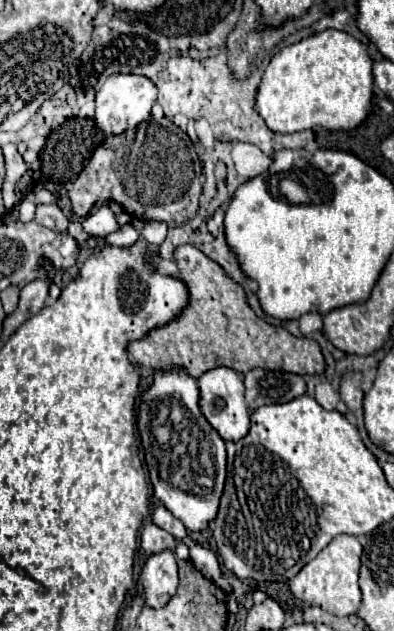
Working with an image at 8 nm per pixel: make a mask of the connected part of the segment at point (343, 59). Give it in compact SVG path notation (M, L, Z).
M324 30L306 40L300 40L298 44L286 46L272 58L262 76L262 84L256 96L258 114L266 120L270 130L280 134L292 134L314 126L322 126L326 130L352 130L360 126L372 112L372 64L374 62L368 54L368 46L340 30Z

